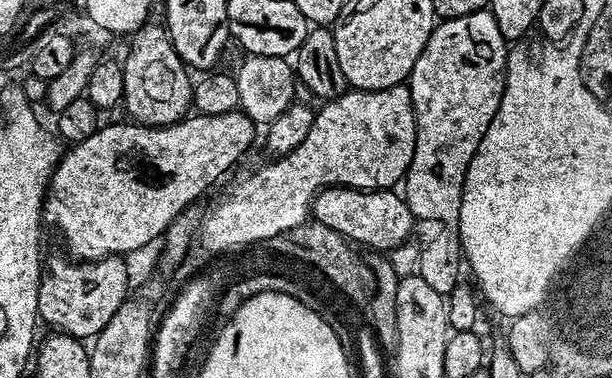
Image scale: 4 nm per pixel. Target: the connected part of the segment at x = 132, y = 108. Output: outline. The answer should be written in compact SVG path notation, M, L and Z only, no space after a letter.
M148 21L130 36L130 51L121 62L125 75L123 108L134 124L147 126L174 125L190 110L192 78L176 53L166 28L159 22Z

